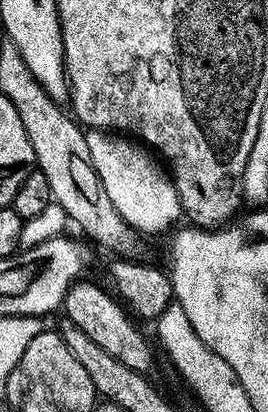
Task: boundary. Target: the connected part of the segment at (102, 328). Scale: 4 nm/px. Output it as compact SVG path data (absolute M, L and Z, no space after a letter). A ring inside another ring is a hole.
M77 280L69 288L68 295L64 297L63 317L74 320L74 324L78 324L78 328L82 328L82 332L86 332L86 336L90 336L90 340L98 344L98 348L102 348L108 356L112 356L126 368L143 374L150 373L154 364L154 350L140 335L139 328L128 319L129 311L107 289L104 289L103 292L96 292L97 283L95 281L84 281Z

